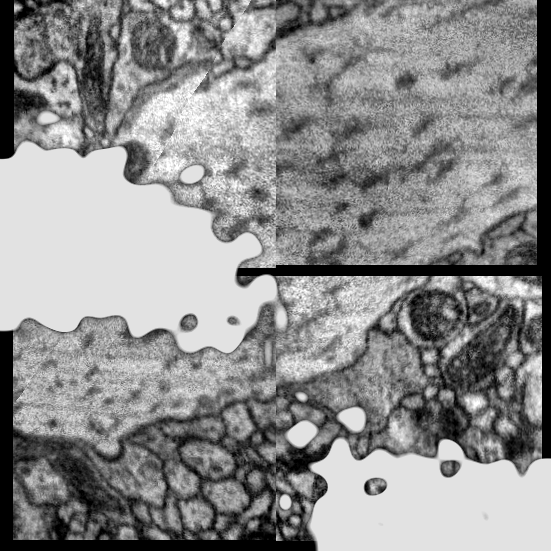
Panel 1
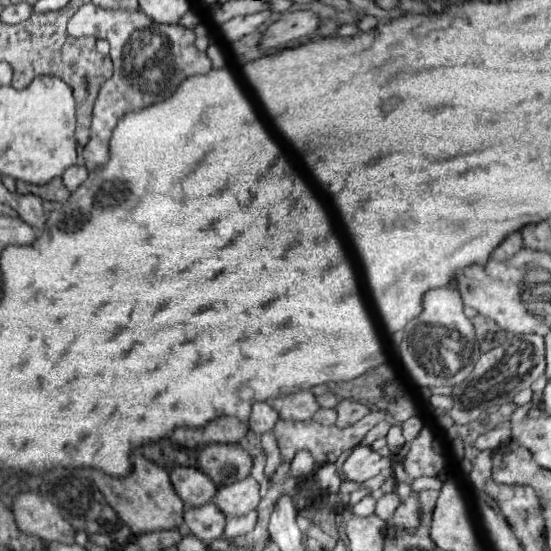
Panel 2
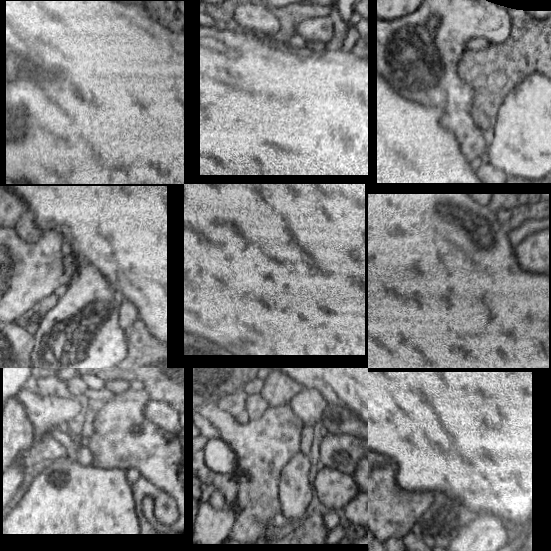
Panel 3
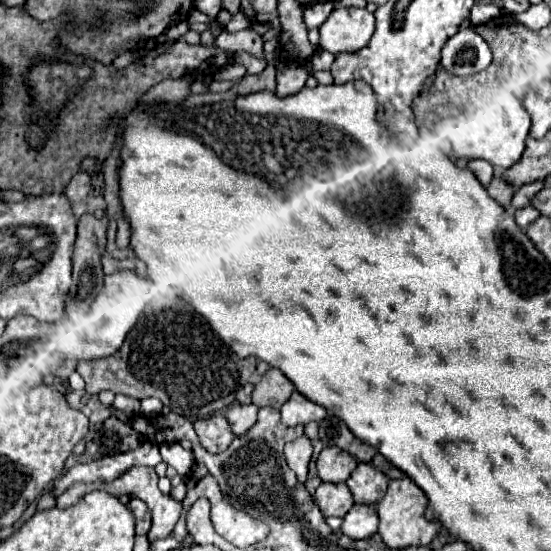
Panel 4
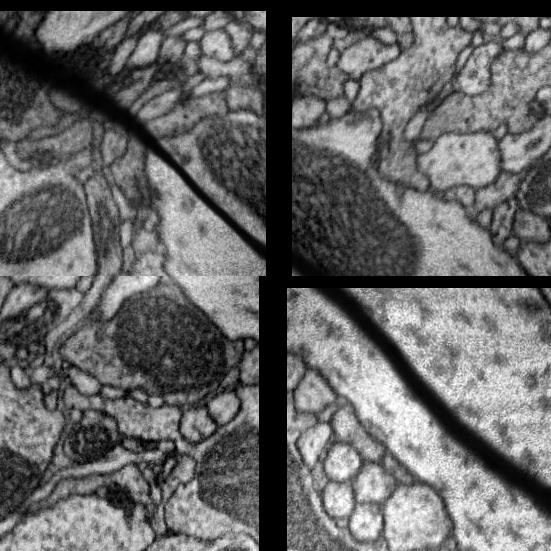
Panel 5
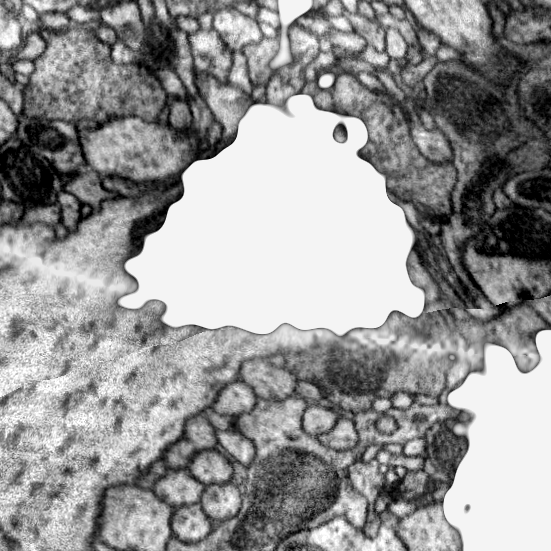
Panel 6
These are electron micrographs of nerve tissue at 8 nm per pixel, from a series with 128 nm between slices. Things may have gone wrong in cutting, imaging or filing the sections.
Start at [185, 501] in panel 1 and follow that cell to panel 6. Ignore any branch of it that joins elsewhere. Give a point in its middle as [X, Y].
[191, 525]

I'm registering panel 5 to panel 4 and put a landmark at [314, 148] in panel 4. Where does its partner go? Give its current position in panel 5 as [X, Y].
[318, 178]

